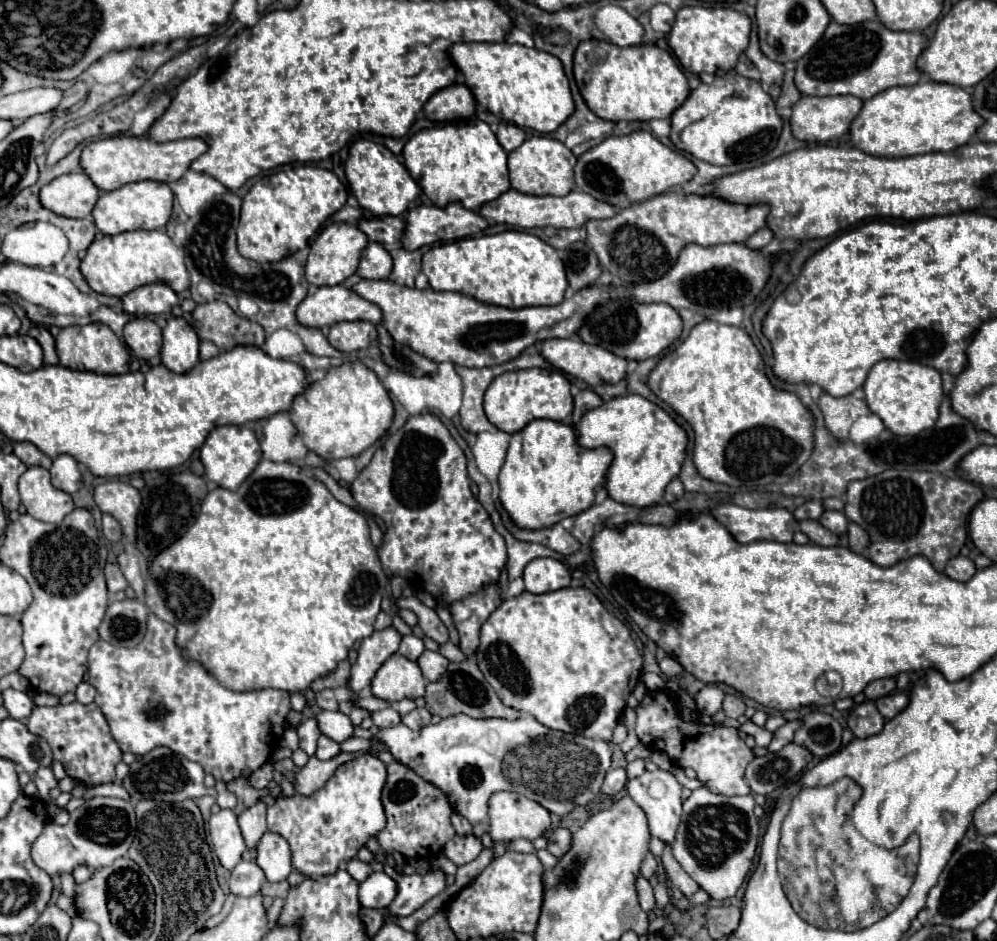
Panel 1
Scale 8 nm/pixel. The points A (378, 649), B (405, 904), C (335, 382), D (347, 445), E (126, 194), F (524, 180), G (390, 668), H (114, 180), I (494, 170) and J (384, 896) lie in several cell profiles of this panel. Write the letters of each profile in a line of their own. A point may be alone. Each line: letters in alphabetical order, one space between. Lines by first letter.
A
B
C D
E
F
G
H
I
J

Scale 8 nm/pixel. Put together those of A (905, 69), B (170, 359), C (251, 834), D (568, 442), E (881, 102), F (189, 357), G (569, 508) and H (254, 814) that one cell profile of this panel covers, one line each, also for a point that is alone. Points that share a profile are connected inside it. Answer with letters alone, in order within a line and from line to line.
A
B F
C H
D G
E

